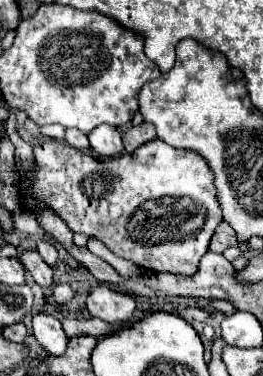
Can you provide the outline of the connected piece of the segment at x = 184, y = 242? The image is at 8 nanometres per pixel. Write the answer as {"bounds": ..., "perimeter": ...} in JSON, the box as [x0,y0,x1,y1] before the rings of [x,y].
{"bounds":[19,138,221,276],"perimeter":[[[43,138],[33,144],[35,170],[19,180],[19,202],[23,212],[37,212],[39,204],[53,210],[73,232],[101,240],[115,256],[121,256],[147,270],[193,276],[201,256],[209,250],[209,240],[221,222],[221,210],[215,202],[215,186],[207,164],[189,150],[167,146],[165,142],[147,142],[131,156],[121,154],[97,160],[91,154],[67,146],[65,142]]]}

